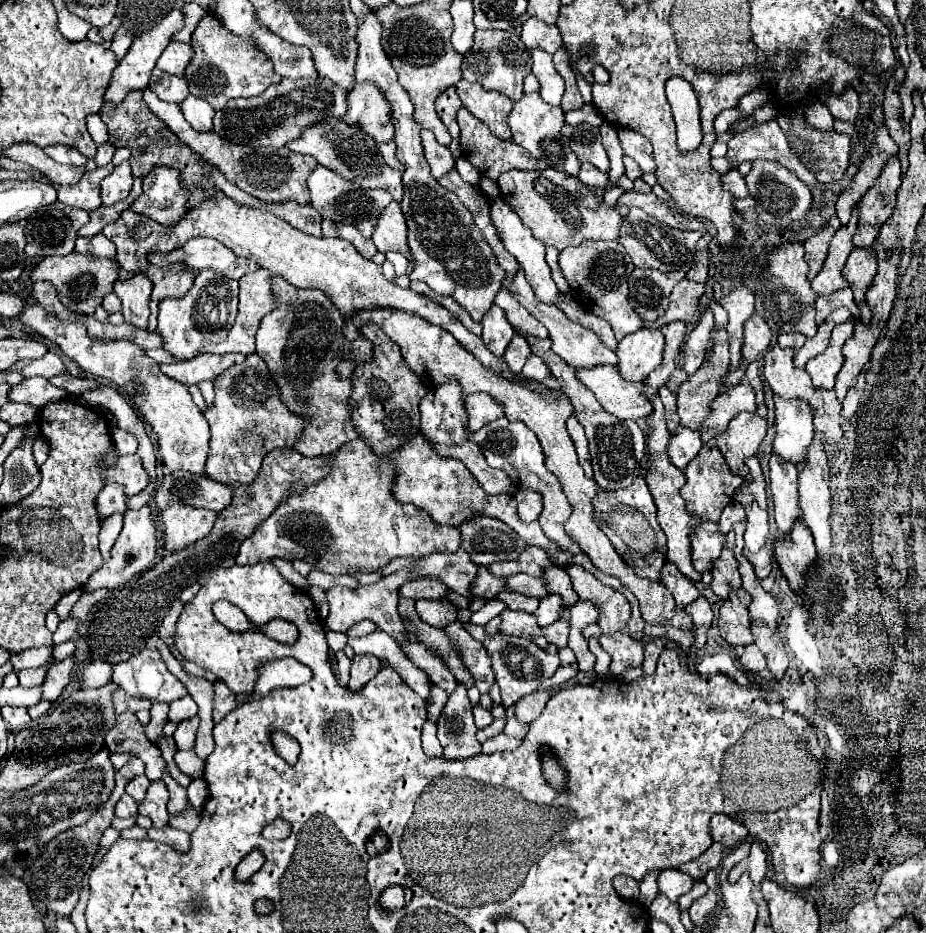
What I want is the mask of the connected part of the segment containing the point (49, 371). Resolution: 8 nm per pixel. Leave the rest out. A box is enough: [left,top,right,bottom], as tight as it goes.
[16,351,68,379]

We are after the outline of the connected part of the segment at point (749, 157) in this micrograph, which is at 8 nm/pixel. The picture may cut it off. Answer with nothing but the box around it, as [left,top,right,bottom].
[726,119,818,187]

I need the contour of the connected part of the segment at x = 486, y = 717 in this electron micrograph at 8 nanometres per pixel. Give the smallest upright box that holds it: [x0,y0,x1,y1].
[474,705,494,729]

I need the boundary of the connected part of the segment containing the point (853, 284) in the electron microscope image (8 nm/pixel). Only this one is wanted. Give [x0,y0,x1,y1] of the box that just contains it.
[842,249,876,325]

